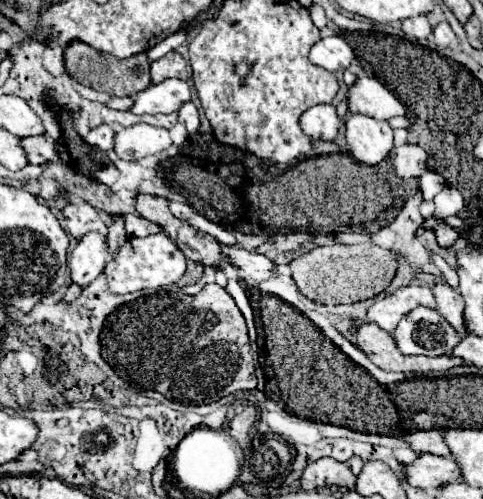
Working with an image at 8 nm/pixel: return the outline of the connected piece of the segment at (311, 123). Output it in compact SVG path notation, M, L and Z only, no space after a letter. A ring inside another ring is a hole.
M314 105L302 113L300 127L310 139L332 141L340 131L340 119L334 105Z

